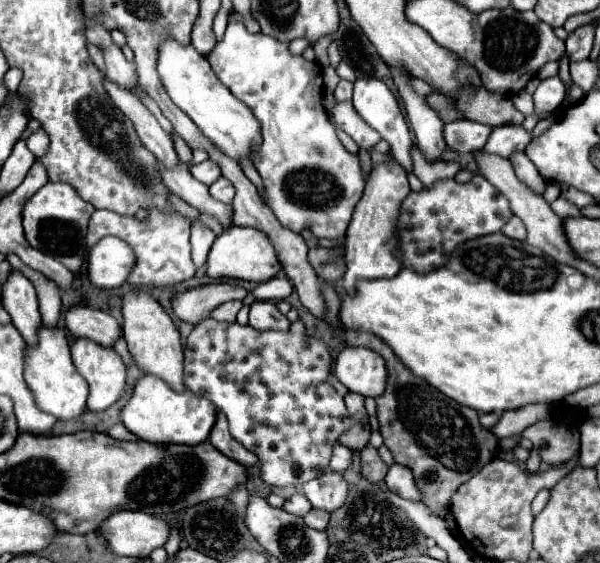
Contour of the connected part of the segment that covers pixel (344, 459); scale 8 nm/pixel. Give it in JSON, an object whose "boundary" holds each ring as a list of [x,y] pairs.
{"boundary":[[[336,443],[328,467],[330,467],[332,471],[340,471],[340,473],[342,473],[342,471],[346,471],[346,469],[350,467],[350,463],[352,463],[352,451],[350,451],[348,447]]]}

